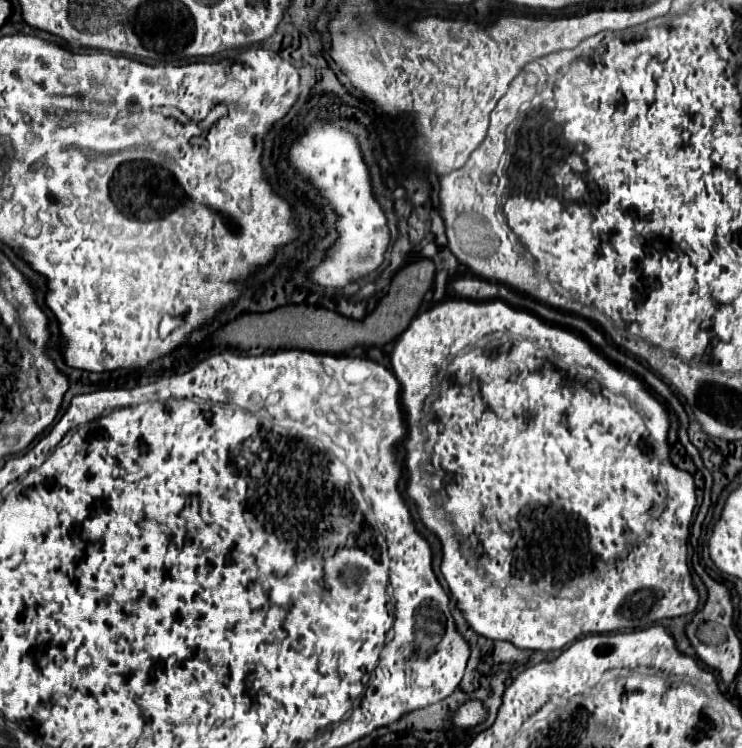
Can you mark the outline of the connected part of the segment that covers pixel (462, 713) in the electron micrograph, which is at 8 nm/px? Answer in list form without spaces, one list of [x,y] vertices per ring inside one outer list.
[[[467,701],[459,707],[459,711],[455,713],[453,721],[459,727],[473,727],[477,723],[481,723],[485,719],[485,709],[479,701]]]

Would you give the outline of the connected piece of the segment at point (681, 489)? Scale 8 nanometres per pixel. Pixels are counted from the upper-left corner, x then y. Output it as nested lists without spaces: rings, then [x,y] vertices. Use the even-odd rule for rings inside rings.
[[[467,299],[443,301],[437,303],[433,309],[415,315],[411,325],[393,343],[391,369],[397,381],[401,383],[401,403],[407,415],[407,437],[403,441],[403,451],[405,451],[405,469],[409,473],[409,479],[405,491],[415,501],[423,525],[431,529],[441,541],[441,551],[443,551],[441,573],[449,585],[453,599],[457,599],[457,607],[461,615],[475,633],[487,639],[509,641],[521,649],[553,651],[553,649],[563,649],[567,643],[573,643],[581,635],[647,627],[659,619],[679,617],[697,611],[701,599],[687,565],[687,539],[689,539],[693,511],[697,507],[697,489],[693,475],[689,471],[679,469],[669,457],[667,407],[657,397],[653,397],[651,391],[647,391],[645,383],[639,377],[619,369],[617,365],[605,359],[605,356],[586,338],[575,335],[569,329],[545,323],[533,313],[513,309],[503,301],[467,301]],[[537,339],[543,349],[535,345]],[[631,403],[635,403],[635,407],[643,411],[647,423],[643,415],[637,409],[633,409]],[[661,493],[665,493],[667,511],[665,511],[665,503],[663,505],[657,503]]]

